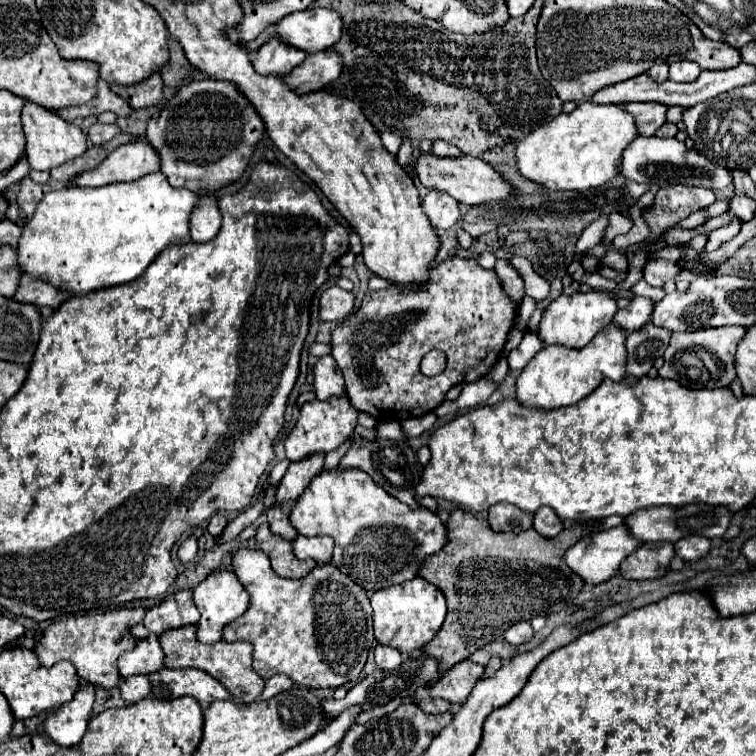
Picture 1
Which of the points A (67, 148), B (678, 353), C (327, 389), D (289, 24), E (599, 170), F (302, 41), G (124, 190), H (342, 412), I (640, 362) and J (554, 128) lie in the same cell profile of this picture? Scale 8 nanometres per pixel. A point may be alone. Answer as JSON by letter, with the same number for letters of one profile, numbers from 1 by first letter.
{"A":1,"B":2,"C":3,"D":4,"E":5,"F":4,"G":6,"H":7,"I":8,"J":5}

